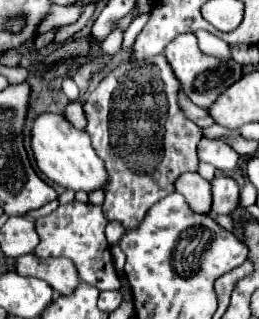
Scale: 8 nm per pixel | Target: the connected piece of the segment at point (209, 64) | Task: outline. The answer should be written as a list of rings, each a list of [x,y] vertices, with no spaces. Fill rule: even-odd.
[[[180,34],[178,38],[174,38],[166,46],[164,56],[168,58],[168,62],[170,62],[176,78],[180,80],[186,96],[202,108],[210,106],[222,94],[222,90],[226,90],[226,86],[234,84],[242,76],[242,64],[238,64],[234,60],[220,60],[220,58],[214,58],[214,56],[200,52],[194,34]],[[196,80],[198,80],[198,88],[196,88]]]

